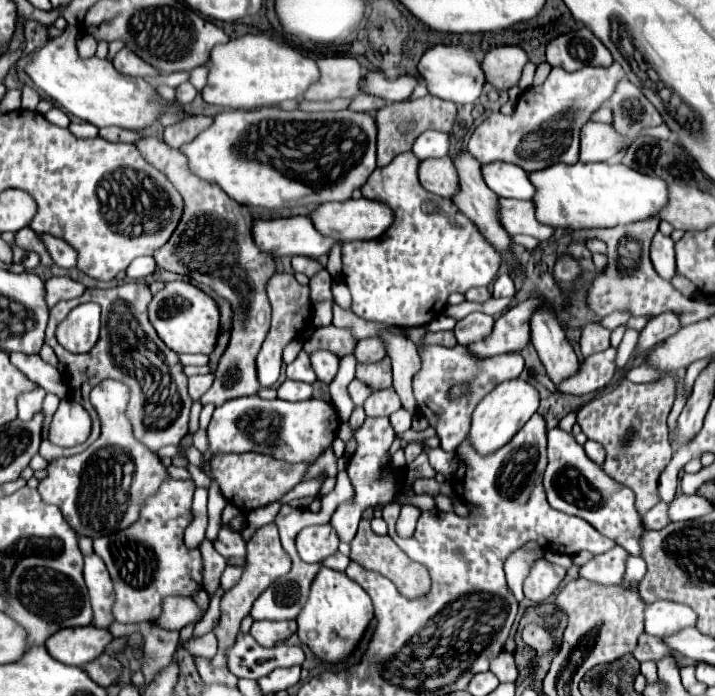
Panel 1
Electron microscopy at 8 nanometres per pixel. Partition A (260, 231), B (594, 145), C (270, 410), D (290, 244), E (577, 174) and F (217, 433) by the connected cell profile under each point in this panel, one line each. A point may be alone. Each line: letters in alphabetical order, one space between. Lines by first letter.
A D
B
C F
E

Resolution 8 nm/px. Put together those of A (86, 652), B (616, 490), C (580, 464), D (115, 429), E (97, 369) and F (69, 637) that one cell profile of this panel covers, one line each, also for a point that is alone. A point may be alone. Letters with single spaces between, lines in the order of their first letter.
A F
B C
D
E

